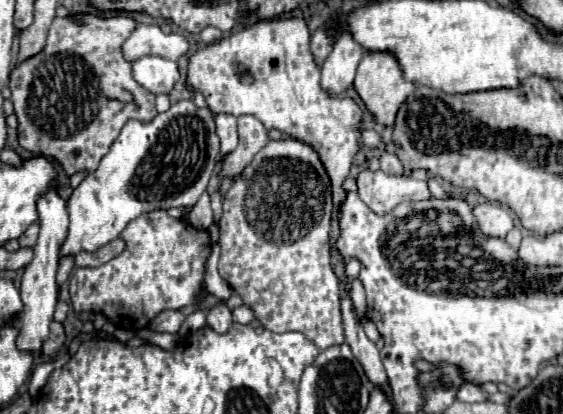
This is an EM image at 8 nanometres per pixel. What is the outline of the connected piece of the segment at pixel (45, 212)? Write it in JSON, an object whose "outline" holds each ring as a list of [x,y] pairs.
{"outline":[[[48,190],[38,198],[38,222],[40,222],[40,236],[38,244],[34,246],[34,258],[24,270],[22,286],[20,286],[20,296],[24,302],[24,310],[20,314],[20,334],[16,340],[18,350],[30,352],[38,356],[42,352],[42,344],[46,342],[50,334],[50,322],[54,314],[54,306],[58,302],[58,286],[56,286],[56,270],[58,270],[58,250],[60,244],[66,238],[68,232],[68,212],[66,212],[66,202],[56,190]]]}

